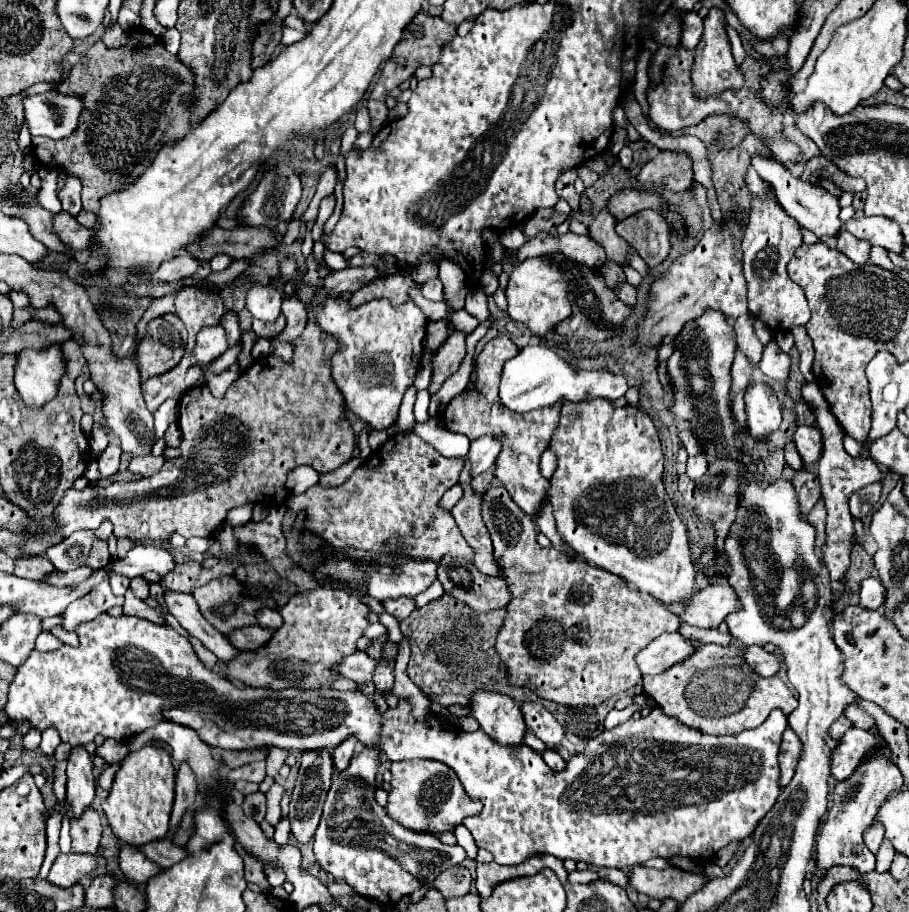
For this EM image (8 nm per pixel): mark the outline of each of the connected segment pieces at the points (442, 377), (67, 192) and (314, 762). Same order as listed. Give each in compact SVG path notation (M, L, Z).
M454 331L446 343L438 349L438 353L432 359L432 381L430 381L430 395L434 395L442 383L458 371L464 355L466 355L466 347L464 347L464 339L466 335L462 331Z
M68 177L64 189L58 193L60 201L62 201L62 209L72 213L72 215L78 215L82 211L82 203L80 203L80 181L76 177Z
M318 749L318 751L302 751L300 753L300 769L296 775L296 785L292 791L290 801L290 821L292 821L292 835L298 839L298 843L308 843L314 837L314 831L318 827L322 805L330 787L330 779L334 775L334 761L330 755L330 749Z

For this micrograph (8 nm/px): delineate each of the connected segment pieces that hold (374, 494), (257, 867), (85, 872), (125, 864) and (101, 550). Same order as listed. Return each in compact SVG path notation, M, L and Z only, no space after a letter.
M396 433L392 435L378 451L374 451L340 487L322 489L320 485L310 487L302 495L294 495L288 503L292 513L306 513L306 527L310 527L324 541L334 545L336 549L348 549L348 545L356 551L376 551L388 535L408 535L408 539L416 539L416 547L412 549L414 559L434 559L440 561L446 553L464 557L470 563L474 561L472 547L460 535L460 529L454 517L438 507L438 499L446 489L458 483L458 475L464 467L464 459L446 459L442 457L430 443L420 439L416 433Z
M236 845L236 849L240 851L240 855L242 855L242 859L244 859L244 865L246 865L246 881L248 881L248 883L256 883L256 885L262 889L262 893L270 893L270 891L272 891L272 885L268 883L264 871L262 871L260 861L252 859L240 845Z
M60 853L46 879L58 887L72 887L82 877L94 875L96 869L98 869L98 855Z
M122 843L120 869L124 877L132 883L146 883L150 877L160 873L160 865L152 865L136 847Z
M96 543L96 547L92 549L90 553L90 569L96 569L96 567L104 567L108 565L110 561L110 553L108 553L108 545L106 543Z

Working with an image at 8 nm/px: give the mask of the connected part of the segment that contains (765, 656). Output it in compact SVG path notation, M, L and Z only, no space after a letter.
M744 645L742 647L742 659L762 677L776 675L780 663L772 653L766 653L762 647L756 645Z

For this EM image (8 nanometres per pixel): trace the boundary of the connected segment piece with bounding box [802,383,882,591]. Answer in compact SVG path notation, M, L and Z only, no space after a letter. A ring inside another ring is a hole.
M804 383L802 385L802 399L810 405L812 415L816 417L816 425L822 431L824 437L824 451L822 457L818 461L818 479L822 483L822 495L824 495L824 503L828 509L828 519L826 519L826 551L824 551L824 565L828 569L830 575L830 587L832 591L840 591L840 579L844 577L848 565L850 565L850 545L854 543L854 527L852 527L852 515L848 509L848 499L854 491L866 487L868 483L880 481L880 469L872 459L858 459L858 457L850 457L844 447L842 447L842 437L844 431L840 427L840 423L836 421L836 417L832 415L828 401L824 399L818 383Z

